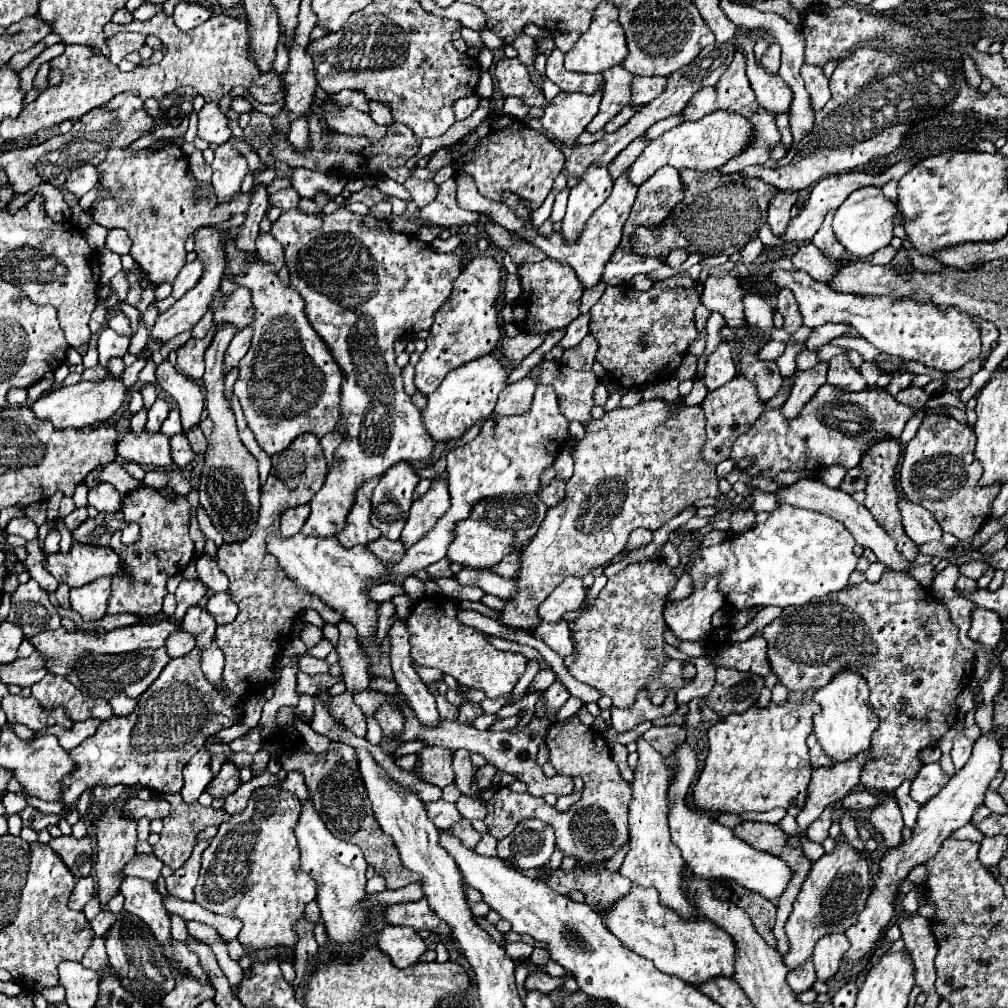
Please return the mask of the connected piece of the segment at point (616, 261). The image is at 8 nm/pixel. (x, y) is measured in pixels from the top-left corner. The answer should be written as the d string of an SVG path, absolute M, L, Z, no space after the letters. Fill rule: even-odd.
M618 247L614 251L614 255L610 257L610 263L606 263L606 267L604 267L602 283L608 283L608 285L630 283L630 279L634 275L638 275L638 273L650 273L650 271L662 267L662 265L664 265L662 259L640 257L640 255L634 255L632 251L622 251Z

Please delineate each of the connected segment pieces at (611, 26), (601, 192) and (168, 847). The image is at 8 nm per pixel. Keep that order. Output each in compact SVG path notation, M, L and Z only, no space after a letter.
M602 1L594 9L590 29L584 35L580 35L576 45L566 53L564 67L578 73L602 73L614 65L620 65L626 59L626 55L628 55L628 49L626 49L624 29L618 23L618 7L614 7L614 3L610 1Z
M608 165L588 167L586 175L578 179L578 185L570 189L566 215L562 221L562 235L568 243L576 241L590 215L608 199L612 191L612 175Z
M152 793L152 797L158 797L158 799L166 799L170 803L170 815L164 817L164 829L160 833L160 841L152 847L152 853L164 863L168 865L170 869L178 869L182 867L188 857L192 855L192 849L196 845L196 835L206 829L208 825L216 825L216 823L222 823L222 821L228 821L230 815L224 811L224 809L212 809L212 807L202 807L198 801L194 803L184 803L182 797L178 793L174 795L158 795L158 793Z

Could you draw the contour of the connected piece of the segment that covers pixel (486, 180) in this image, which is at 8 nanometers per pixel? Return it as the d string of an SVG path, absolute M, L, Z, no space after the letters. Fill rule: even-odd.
M488 115L486 121L476 131L468 133L460 143L452 145L450 149L438 149L432 155L428 169L438 171L448 163L452 163L456 171L472 175L478 191L484 197L502 201L502 195L510 191L514 195L520 195L524 203L530 203L530 211L536 211L548 197L554 177L564 169L564 155L554 143L524 125L524 121L512 119L508 115Z

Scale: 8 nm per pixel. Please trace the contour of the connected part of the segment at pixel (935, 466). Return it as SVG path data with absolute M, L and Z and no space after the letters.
M926 415L918 433L904 449L900 467L900 485L906 497L932 513L946 533L956 535L962 543L970 541L988 521L990 503L998 497L1000 487L980 487L982 465L974 457L974 431L952 417Z

